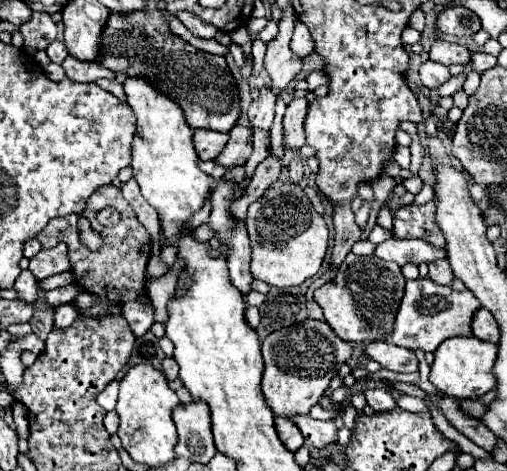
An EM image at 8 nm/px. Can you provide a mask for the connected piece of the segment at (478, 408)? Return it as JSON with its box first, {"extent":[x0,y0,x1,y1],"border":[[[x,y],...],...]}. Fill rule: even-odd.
{"extent":[459,399,485,417],"border":[[[465,399],[465,401],[459,401],[459,405],[461,405],[461,409],[465,409],[465,413],[469,413],[471,417],[481,417],[483,413],[485,413],[485,405],[481,403],[481,401],[477,401],[477,399]]]}

